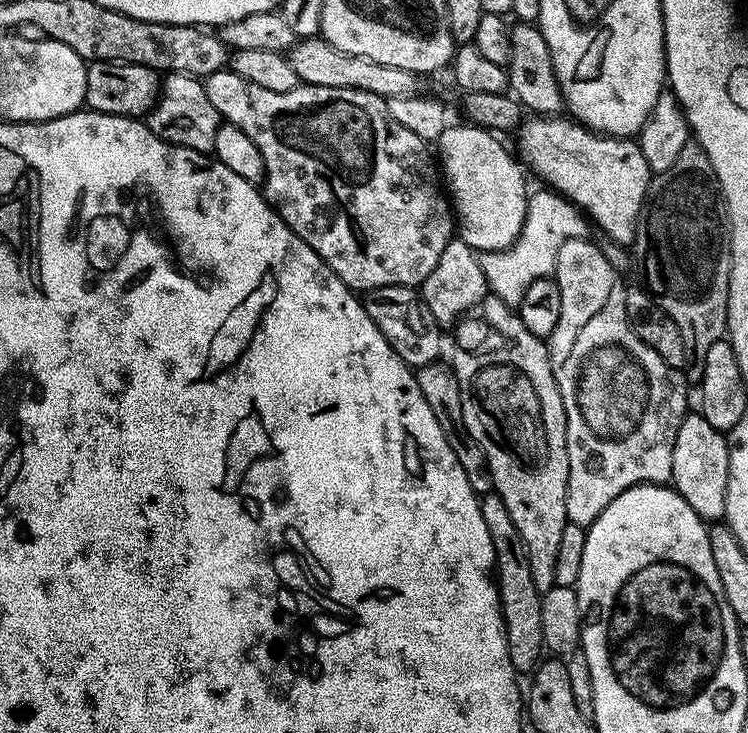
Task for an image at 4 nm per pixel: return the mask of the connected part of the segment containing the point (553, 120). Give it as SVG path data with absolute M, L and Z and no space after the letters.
M536 114L528 118L532 120L521 123L518 135L523 163L529 169L532 167L549 189L576 205L595 227L597 224L611 243L628 246L636 232L638 236L648 186L654 175L646 158L642 158L639 143L632 138L603 135L572 118L560 118L556 114Z

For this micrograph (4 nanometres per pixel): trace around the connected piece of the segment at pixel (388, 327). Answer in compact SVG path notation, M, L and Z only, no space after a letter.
M391 284L374 288L363 293L362 303L370 318L376 321L378 330L382 330L386 342L390 342L393 350L413 369L425 368L441 359L441 325L436 323L434 314L430 314L424 297L415 287Z

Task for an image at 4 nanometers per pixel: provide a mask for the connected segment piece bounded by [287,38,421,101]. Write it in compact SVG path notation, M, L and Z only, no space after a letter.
M323 38L297 39L287 53L287 58L290 66L294 66L294 72L298 74L301 84L366 90L370 94L383 96L387 101L403 96L414 96L421 91L421 77L417 73L398 70L398 66L382 66L382 62L374 62L370 58L346 54Z

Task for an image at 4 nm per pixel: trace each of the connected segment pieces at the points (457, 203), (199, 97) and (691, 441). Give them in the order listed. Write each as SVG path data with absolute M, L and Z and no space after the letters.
M467 123L455 124L440 135L438 168L454 209L459 239L465 240L477 253L501 252L516 241L524 225L525 169L515 155L512 157L496 141L499 139L491 131Z
M174 72L163 77L158 95L147 113L146 123L148 129L167 144L181 144L184 148L208 154L212 152L222 117L210 98L206 98L206 90L197 77L188 76L185 72Z
M685 415L684 421L678 426L678 434L672 451L670 484L676 489L676 493L686 498L688 505L708 522L719 521L724 515L727 471L730 461L727 450L728 442L725 433L714 430L714 426L710 426L710 422L706 422L704 416Z

